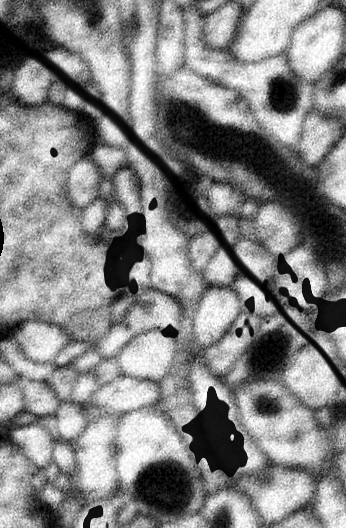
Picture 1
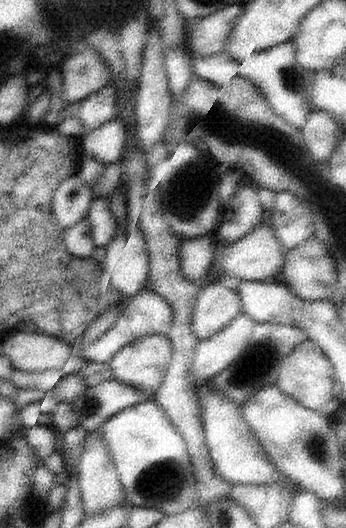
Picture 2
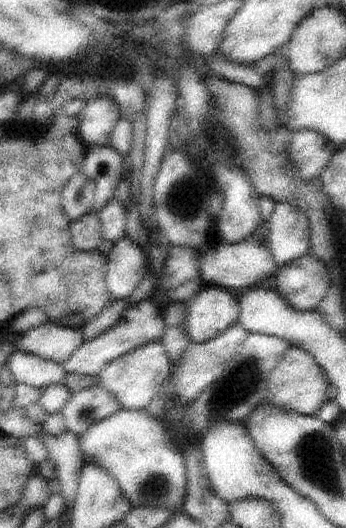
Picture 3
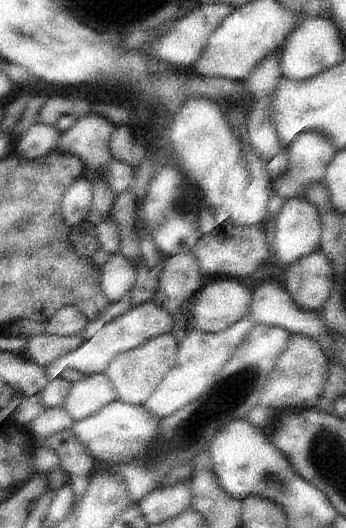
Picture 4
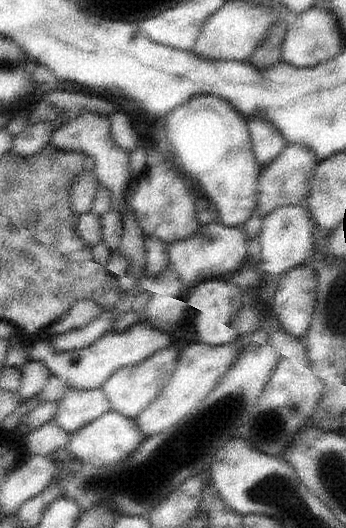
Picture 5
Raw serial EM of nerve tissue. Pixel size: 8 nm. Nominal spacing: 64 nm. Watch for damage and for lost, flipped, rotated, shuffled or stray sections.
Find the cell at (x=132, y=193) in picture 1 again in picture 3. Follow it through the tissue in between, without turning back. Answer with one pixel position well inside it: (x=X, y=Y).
(x=127, y=263)

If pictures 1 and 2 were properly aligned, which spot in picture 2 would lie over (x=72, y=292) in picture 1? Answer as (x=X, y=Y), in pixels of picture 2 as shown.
(x=59, y=306)

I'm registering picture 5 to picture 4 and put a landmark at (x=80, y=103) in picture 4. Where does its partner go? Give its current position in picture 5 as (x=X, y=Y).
(x=80, y=91)

